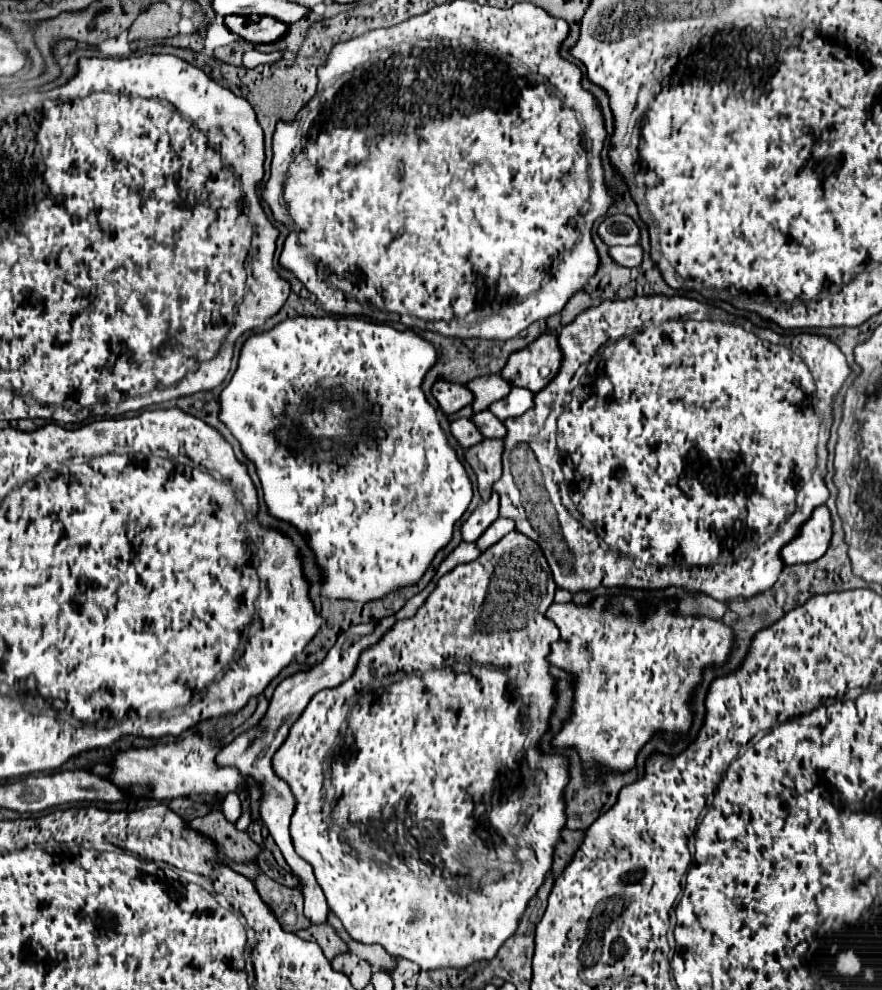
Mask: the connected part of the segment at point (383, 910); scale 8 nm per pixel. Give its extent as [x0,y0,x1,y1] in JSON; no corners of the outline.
[273,531,569,971]

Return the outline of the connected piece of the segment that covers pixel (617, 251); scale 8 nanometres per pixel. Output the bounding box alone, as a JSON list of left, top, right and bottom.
[609,245,643,267]

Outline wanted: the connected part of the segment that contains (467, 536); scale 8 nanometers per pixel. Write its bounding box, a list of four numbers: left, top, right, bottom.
[461,493,499,543]

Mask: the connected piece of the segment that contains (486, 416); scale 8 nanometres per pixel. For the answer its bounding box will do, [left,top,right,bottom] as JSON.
[473,411,507,437]

